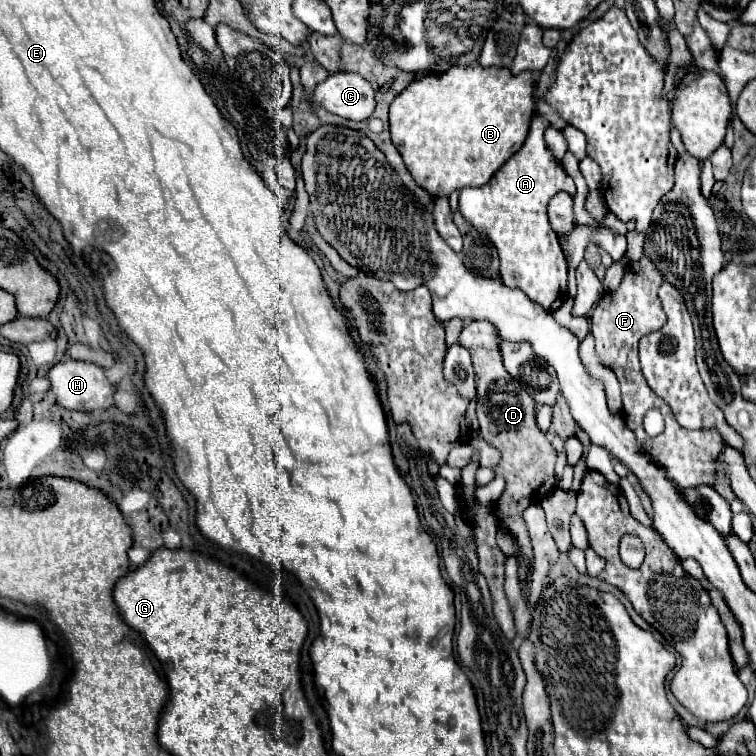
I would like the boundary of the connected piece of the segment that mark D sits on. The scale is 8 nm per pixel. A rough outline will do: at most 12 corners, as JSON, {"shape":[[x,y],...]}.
{"shape":[[468,320],[482,438],[502,452],[496,516],[532,546],[522,510],[556,488],[536,404],[502,364],[498,334]]}

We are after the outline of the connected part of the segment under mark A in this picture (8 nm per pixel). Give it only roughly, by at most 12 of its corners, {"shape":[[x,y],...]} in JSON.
{"shape":[[534,116],[524,146],[460,212],[498,248],[504,284],[546,312],[568,266],[546,208],[576,192]]}

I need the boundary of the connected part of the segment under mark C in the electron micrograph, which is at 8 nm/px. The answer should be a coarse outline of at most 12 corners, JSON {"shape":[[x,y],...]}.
{"shape":[[352,72],[330,74],[314,104],[346,120],[376,108],[370,82]]}

